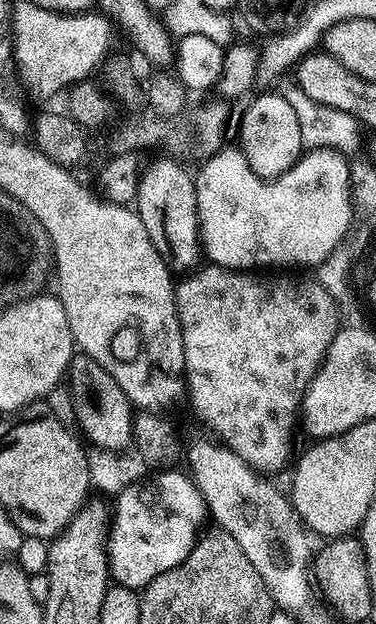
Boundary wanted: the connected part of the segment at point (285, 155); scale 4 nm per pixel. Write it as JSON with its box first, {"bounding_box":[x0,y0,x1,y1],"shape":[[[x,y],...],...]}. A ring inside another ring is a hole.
{"bounding_box":[238,91,303,181],"shape":[[[262,91],[258,98],[247,107],[242,113],[242,122],[238,125],[238,141],[244,159],[248,159],[248,167],[256,171],[258,177],[263,177],[265,181],[273,181],[274,178],[284,175],[292,166],[297,163],[299,157],[303,156],[300,135],[300,124],[296,119],[296,110],[290,106],[286,97],[281,93],[268,93],[272,91]]]}

